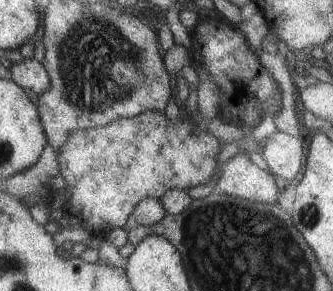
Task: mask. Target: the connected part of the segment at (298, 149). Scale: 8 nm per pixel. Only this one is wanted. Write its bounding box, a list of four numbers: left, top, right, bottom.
[261,132,304,181]

